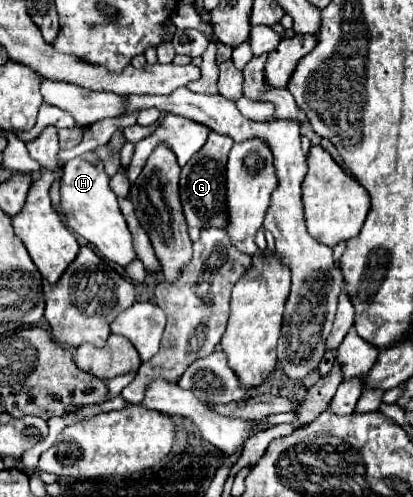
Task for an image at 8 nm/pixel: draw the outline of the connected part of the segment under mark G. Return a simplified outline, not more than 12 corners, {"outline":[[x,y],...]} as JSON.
{"outline":[[211,132],[181,168],[189,228],[227,228],[233,140]]}

